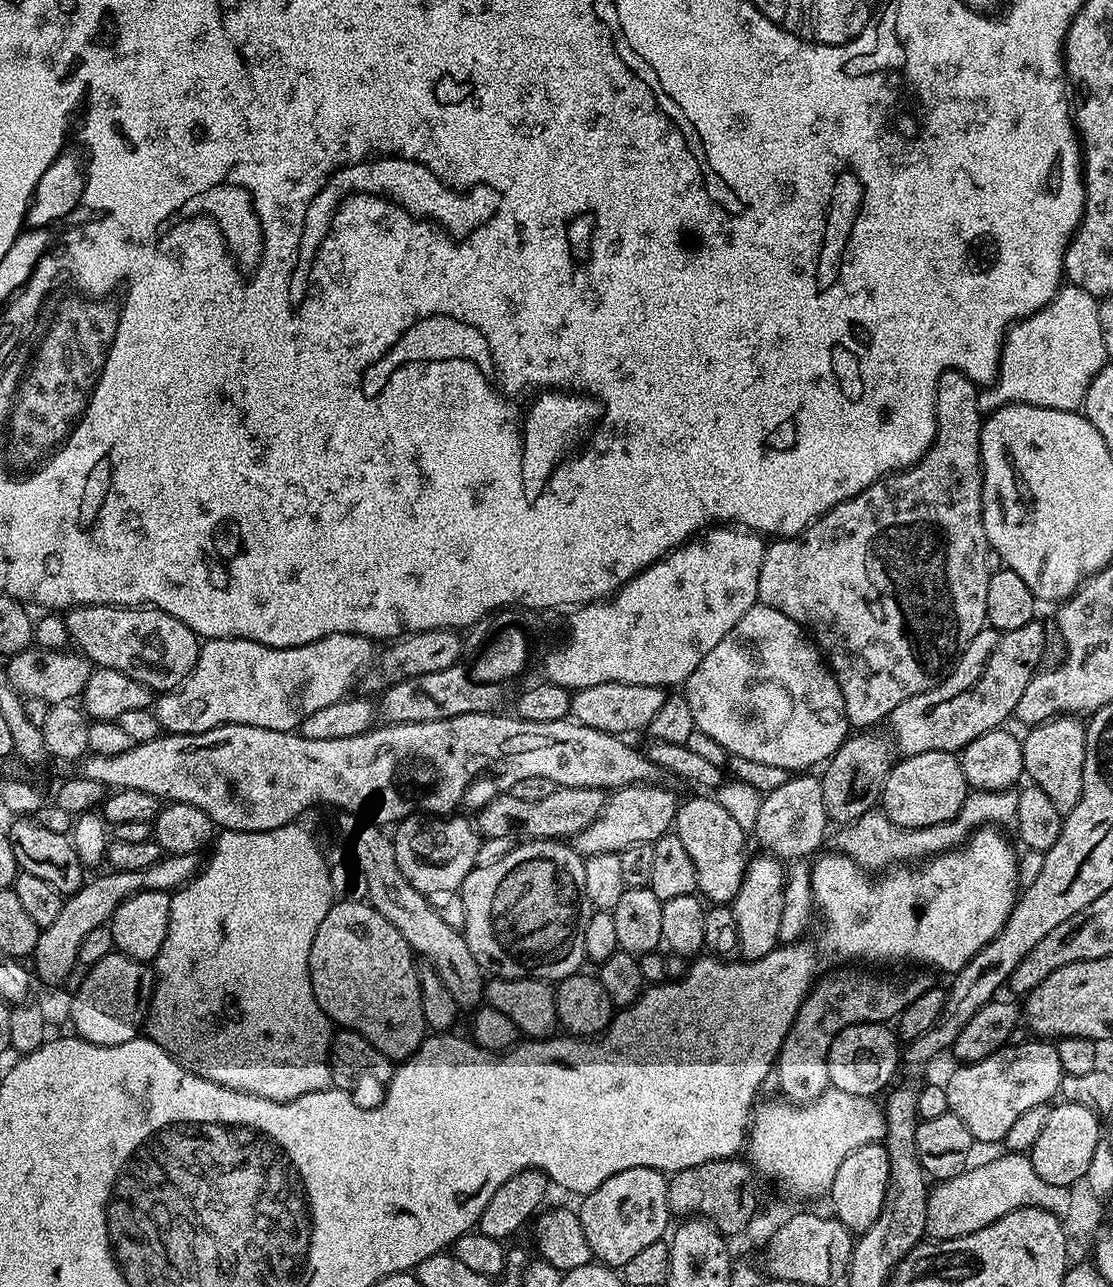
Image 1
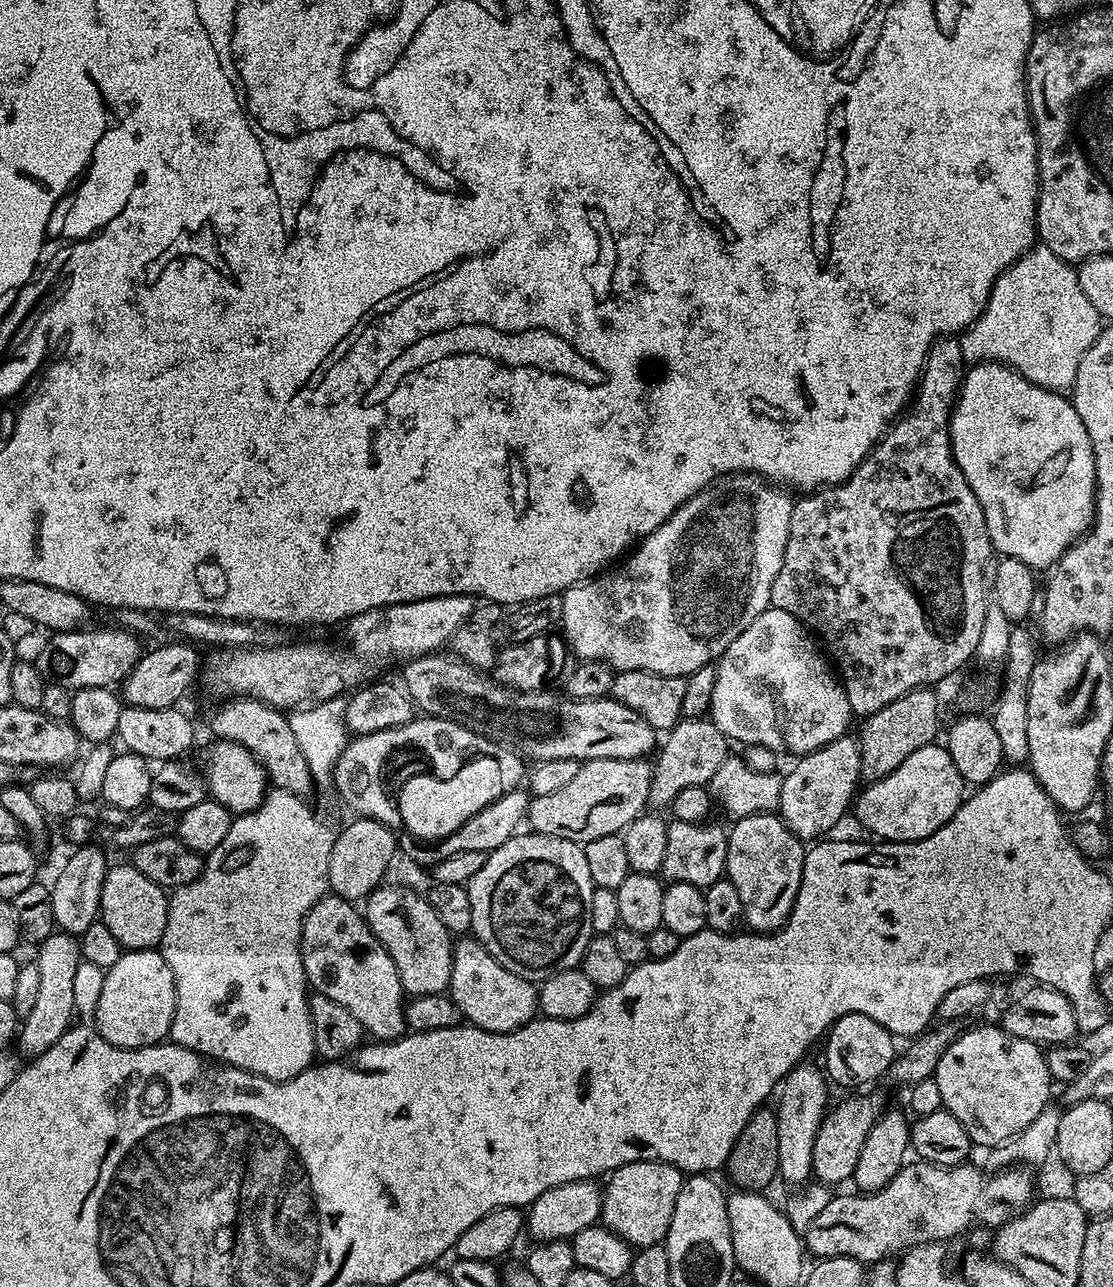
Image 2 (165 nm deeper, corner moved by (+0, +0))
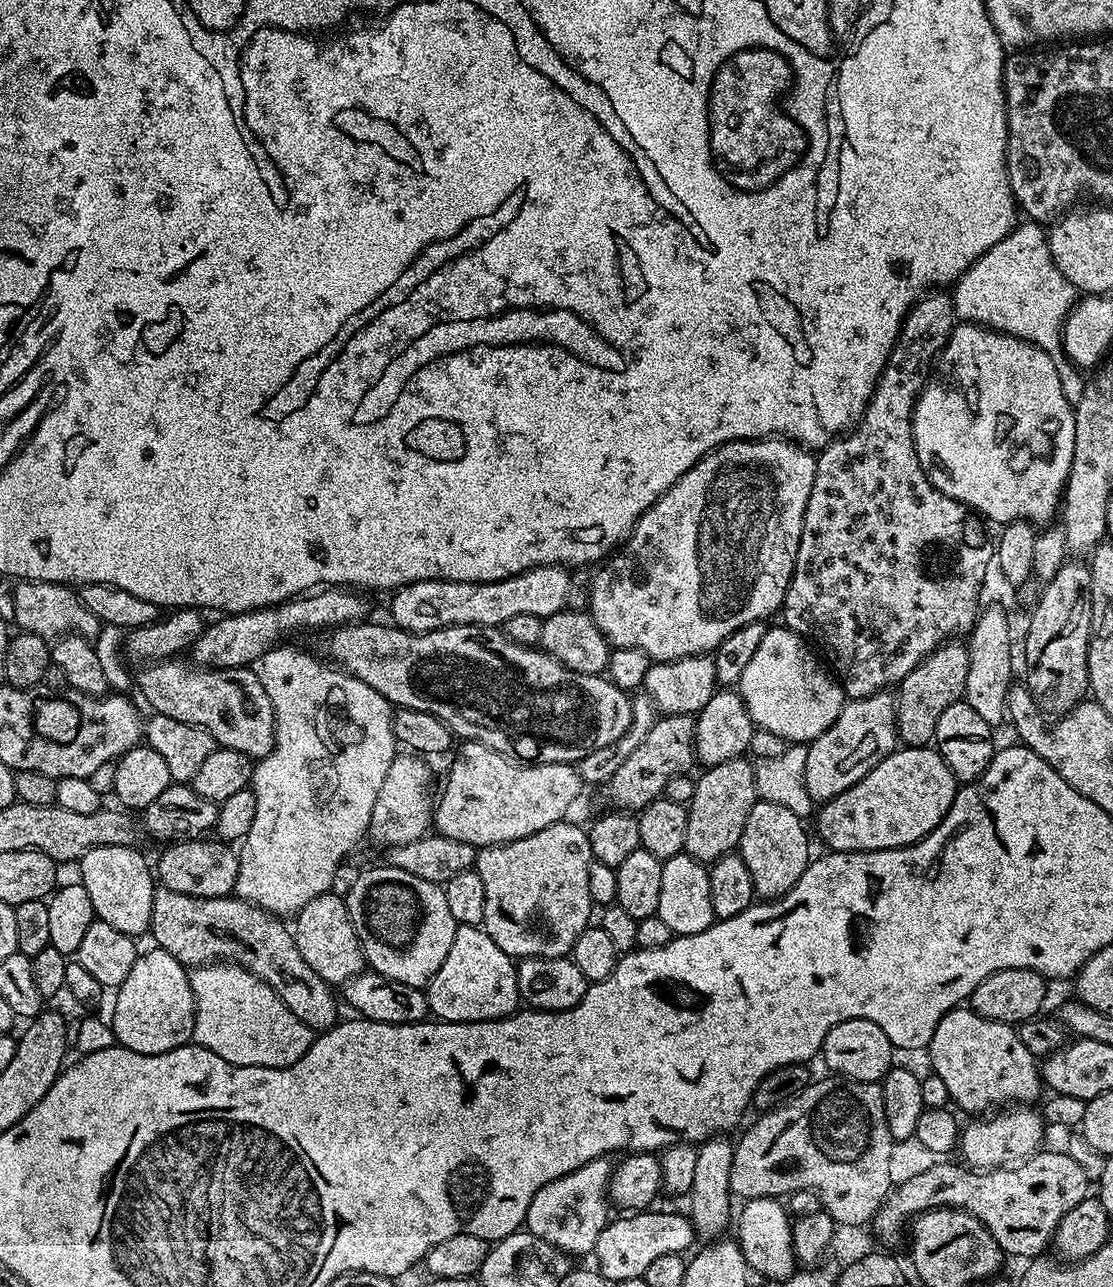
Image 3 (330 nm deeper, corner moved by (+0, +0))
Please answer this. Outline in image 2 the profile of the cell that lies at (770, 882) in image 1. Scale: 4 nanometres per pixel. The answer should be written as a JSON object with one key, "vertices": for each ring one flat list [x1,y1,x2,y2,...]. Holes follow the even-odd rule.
{"vertices":[[759,812,750,818,735,821,727,829,728,853,724,871,726,878,734,882,738,898,742,902,744,924,753,933,771,934,779,932,788,921,802,882,805,841,795,836,785,826,779,815]]}

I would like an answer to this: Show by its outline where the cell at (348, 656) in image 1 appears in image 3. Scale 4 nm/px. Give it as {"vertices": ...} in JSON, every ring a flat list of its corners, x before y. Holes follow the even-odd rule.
{"vertices":[[543,564,531,568,517,576,511,576,498,582,454,582,453,580,423,580,407,584,404,588,395,589,392,600,391,623,408,632,429,632,450,626,463,624,485,624,491,628,503,626,510,618,518,614,534,614,538,617,552,616,556,612,565,611,568,591,572,588,572,580,568,577,569,569,559,564]]}

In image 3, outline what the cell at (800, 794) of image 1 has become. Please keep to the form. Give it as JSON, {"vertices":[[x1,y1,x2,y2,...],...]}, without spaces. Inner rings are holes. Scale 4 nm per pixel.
{"vertices":[[891,691,848,700,832,725,807,745,806,790,810,790,810,798,823,802,842,794,842,790,850,790,897,747,896,696]]}

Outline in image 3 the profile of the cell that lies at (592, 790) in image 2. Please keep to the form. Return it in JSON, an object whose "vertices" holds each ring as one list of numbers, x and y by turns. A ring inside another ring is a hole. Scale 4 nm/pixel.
{"vertices":[[661,715,646,738,614,776,602,785,604,800,612,810,639,810,661,799,670,778,687,773,696,755,696,721,690,716]]}

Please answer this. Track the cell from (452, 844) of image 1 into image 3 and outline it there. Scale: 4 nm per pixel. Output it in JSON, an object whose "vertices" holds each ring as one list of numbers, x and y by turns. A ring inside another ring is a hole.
{"vertices":[[477,740,463,741,463,743,455,749,451,759,452,758,452,765,448,768,448,781,444,784,444,793,442,793,441,796,439,793,438,803,434,808,434,828,439,835,445,836,446,838,458,838,458,842,472,844,477,850,481,848,492,848,495,844,509,844,518,838,526,838,530,834,538,834,538,830,546,830,546,826,561,823,561,821,567,817,564,815,567,814,568,807,579,798,580,788,582,789,579,771,577,771,572,764,525,764,523,762,517,762,515,759,490,750,485,744,478,743]]}

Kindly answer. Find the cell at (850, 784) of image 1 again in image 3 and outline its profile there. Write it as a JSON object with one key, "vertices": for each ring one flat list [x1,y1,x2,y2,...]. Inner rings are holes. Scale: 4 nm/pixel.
{"vertices":[[945,642,900,681,896,696,896,734,905,745,922,748,935,741,938,718,942,718,942,713,954,706,954,702,964,700,968,669,970,654,967,643]]}

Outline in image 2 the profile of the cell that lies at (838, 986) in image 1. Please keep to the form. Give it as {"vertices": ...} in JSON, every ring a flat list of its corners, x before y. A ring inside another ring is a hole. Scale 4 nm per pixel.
{"vertices":[[801,1062,786,1074,778,1085,774,1111,778,1118,778,1166,779,1178,786,1185,805,1185,812,1176,812,1159,814,1158,814,1138,829,1111,828,1088,830,1084,822,1075,821,1069,809,1062]]}

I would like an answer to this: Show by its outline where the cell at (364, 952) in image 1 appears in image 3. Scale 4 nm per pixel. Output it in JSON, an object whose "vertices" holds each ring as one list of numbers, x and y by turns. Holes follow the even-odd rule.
{"vertices":[[335,891,323,892,318,898,306,902,306,906,302,906,302,910,297,912,294,917,296,928,294,924,291,934,298,946,298,951,306,962,306,966,310,966,310,970,314,970,314,974,318,974,318,978,322,978,328,984,343,986,347,980,352,980,365,971,366,961,360,939,354,930,354,922,350,922,347,899,343,895,336,895]]}

